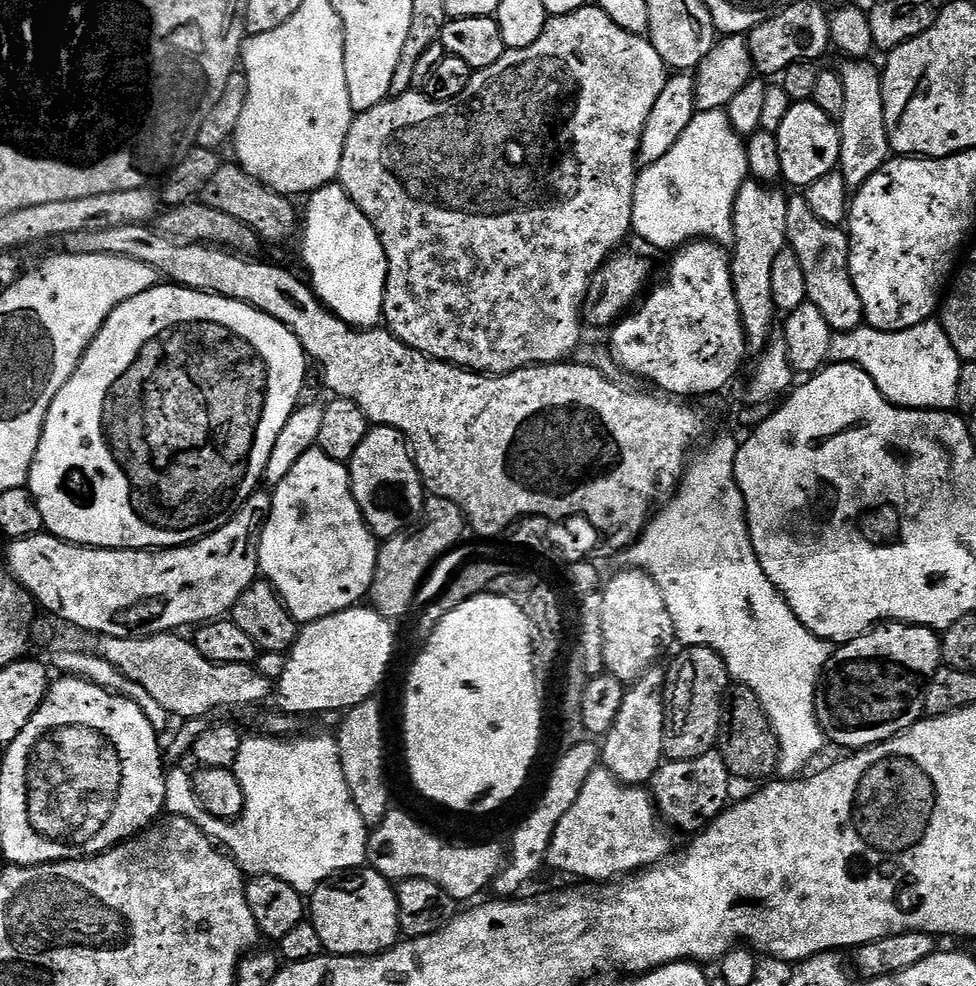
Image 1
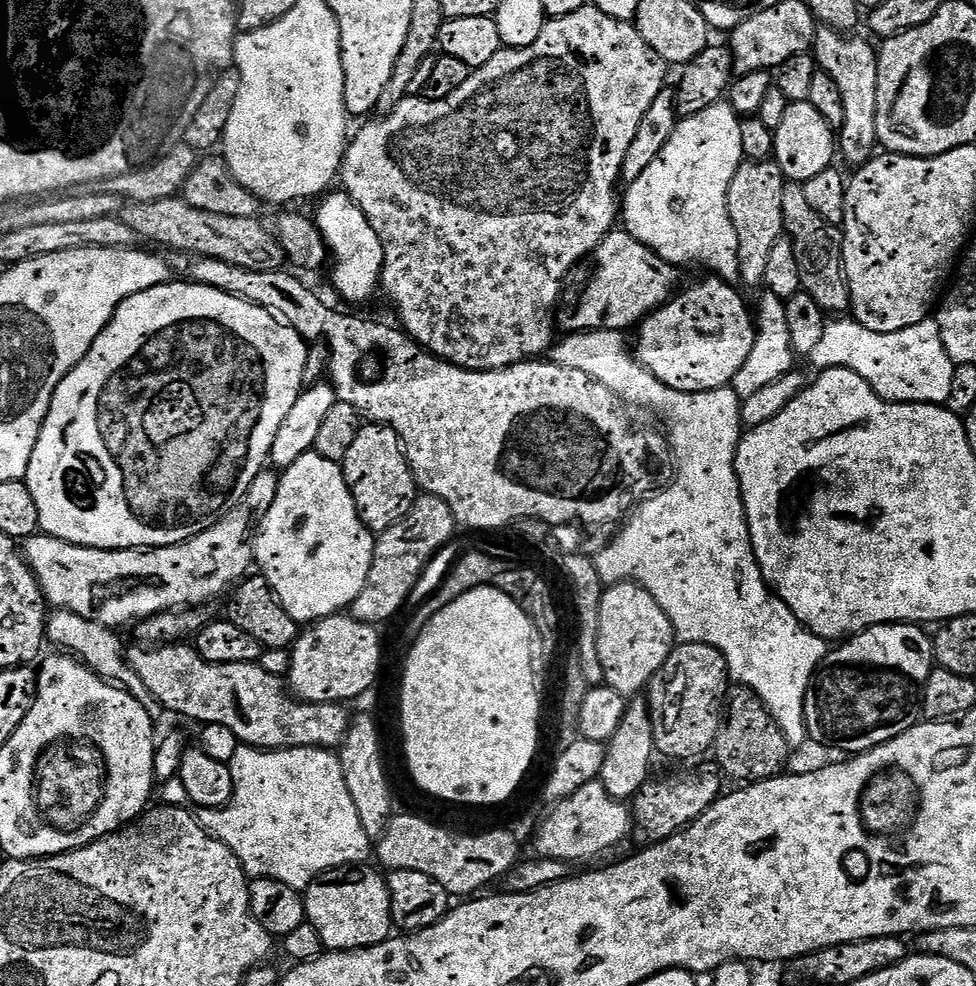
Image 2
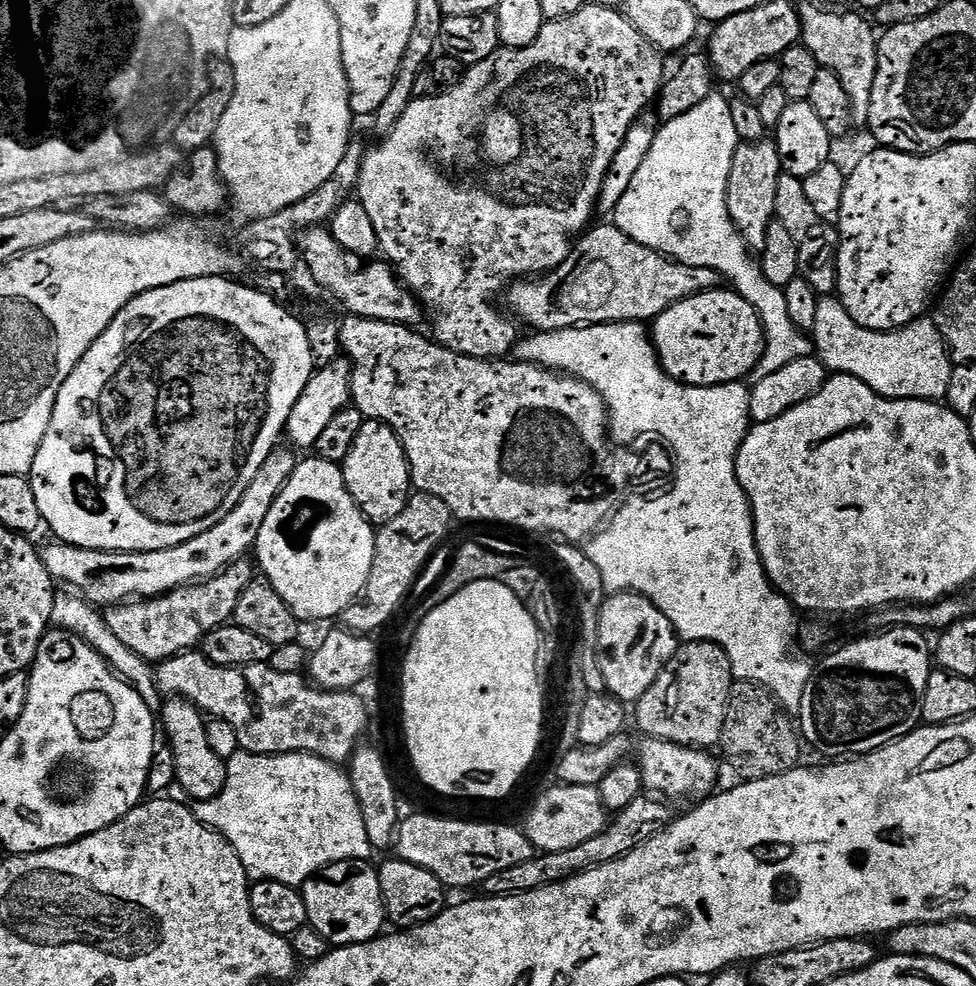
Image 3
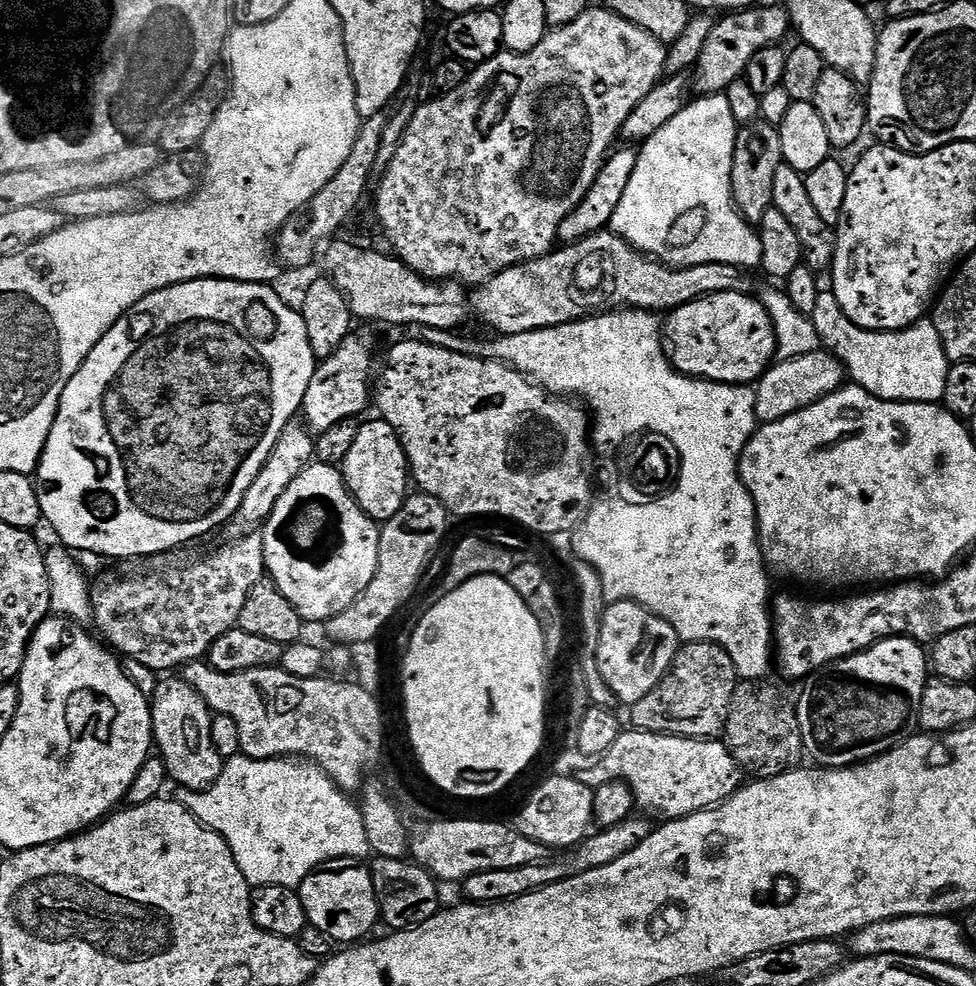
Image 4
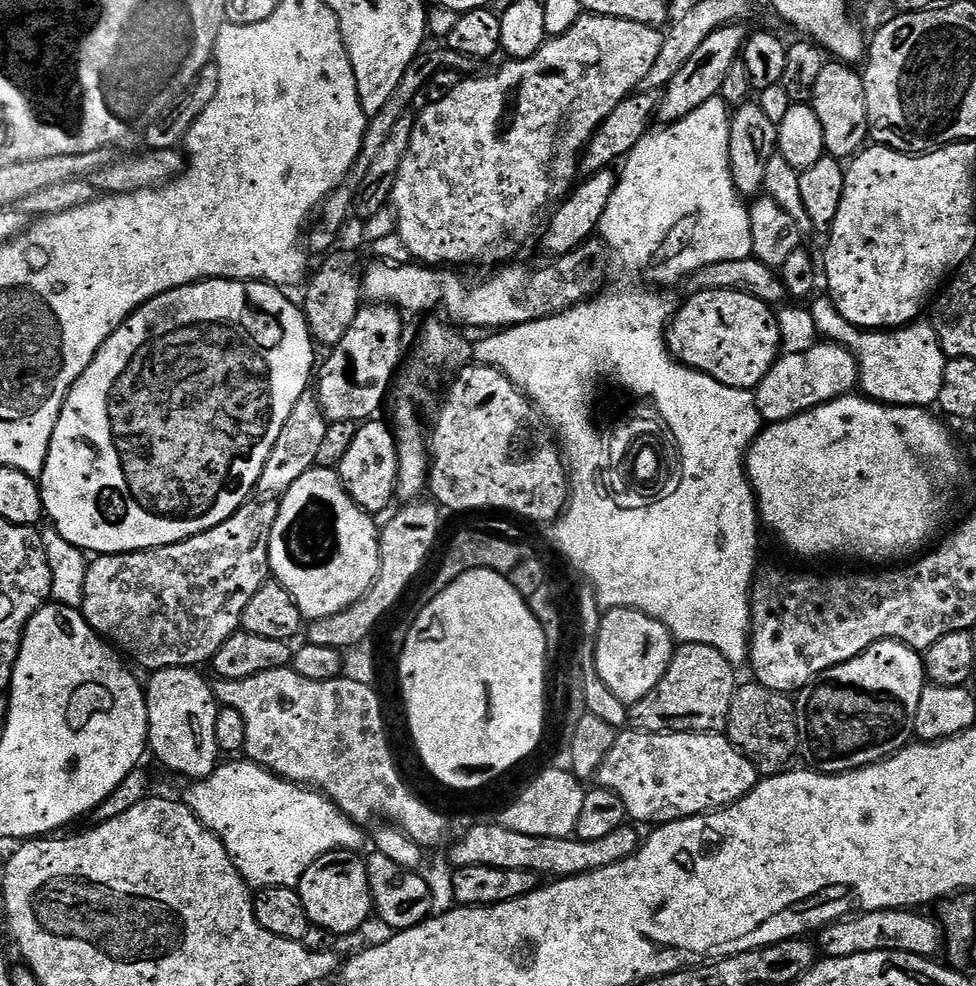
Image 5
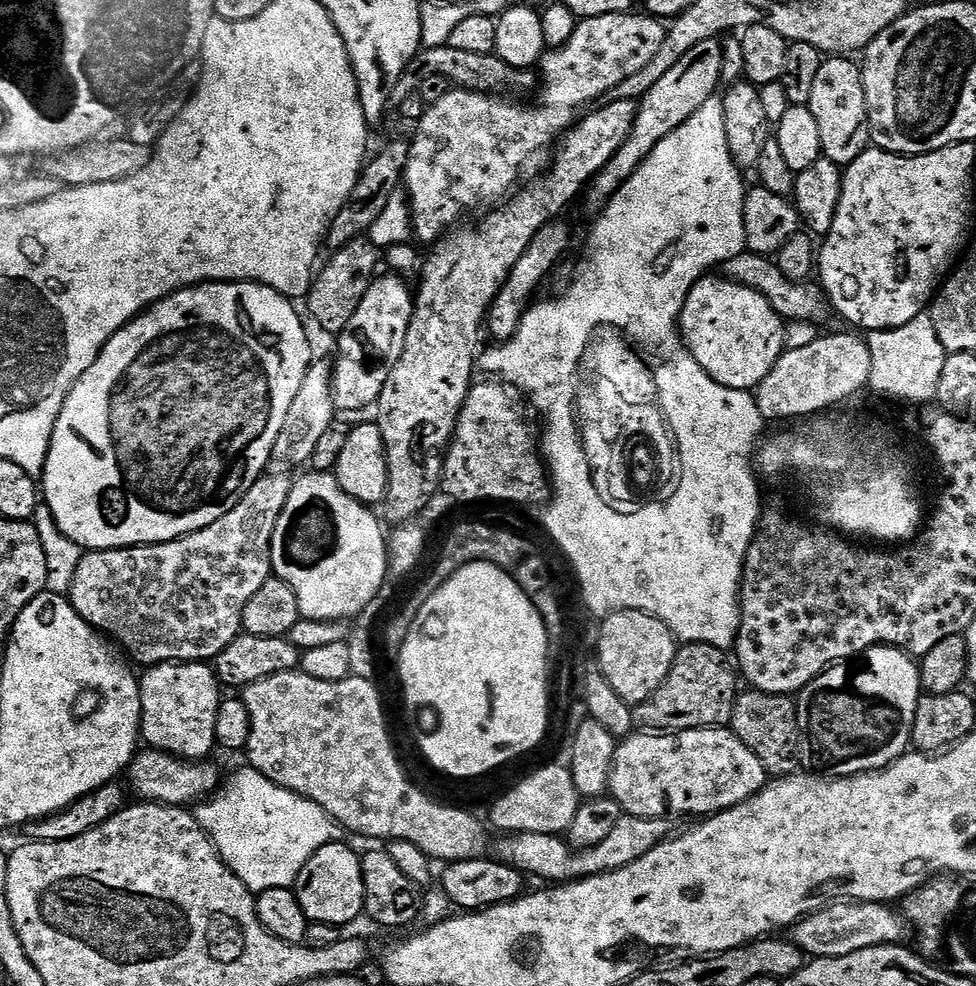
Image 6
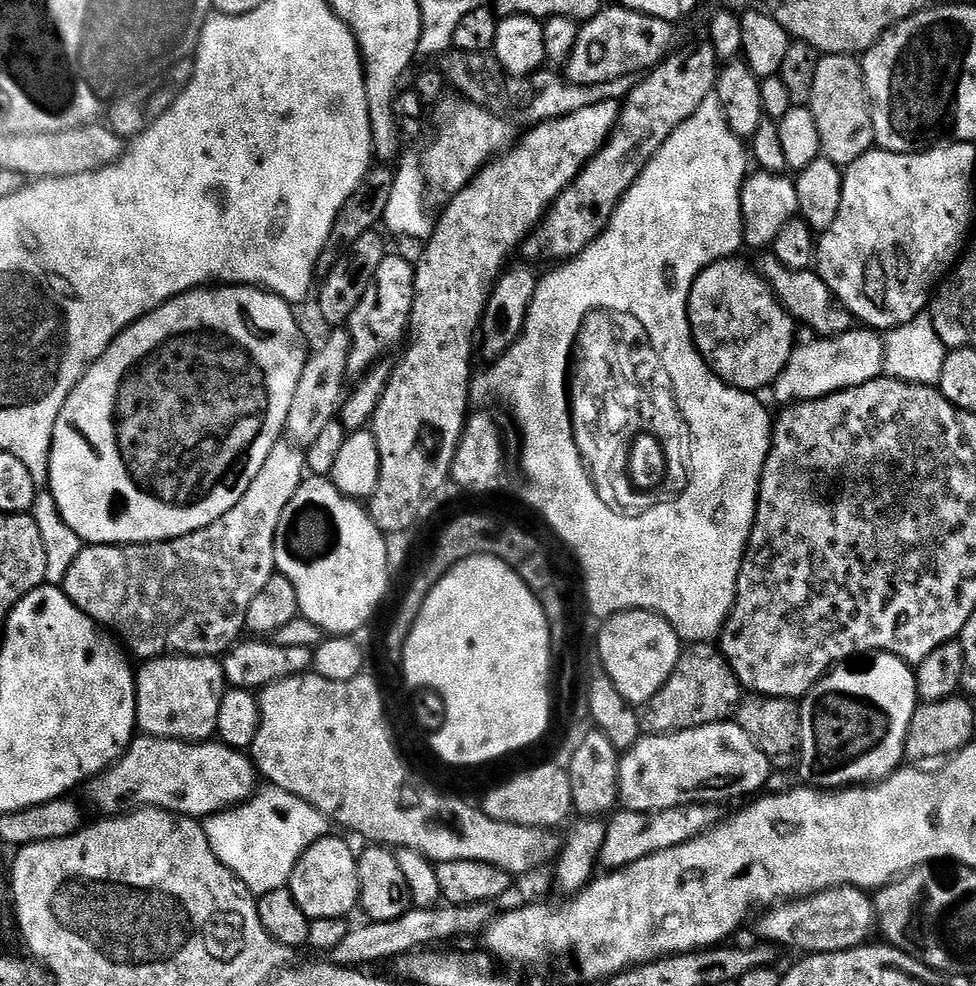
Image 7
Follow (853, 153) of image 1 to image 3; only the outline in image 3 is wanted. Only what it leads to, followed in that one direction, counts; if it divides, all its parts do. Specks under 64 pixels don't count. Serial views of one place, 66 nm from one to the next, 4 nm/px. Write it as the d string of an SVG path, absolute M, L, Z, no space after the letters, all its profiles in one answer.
M816 4L799 5L801 41L810 50L810 54L814 54L821 68L838 74L842 87L850 98L853 125L867 125L870 98L874 94L874 78L878 74L877 29L871 23L868 25L862 17L855 16L860 15L855 11L829 10Z

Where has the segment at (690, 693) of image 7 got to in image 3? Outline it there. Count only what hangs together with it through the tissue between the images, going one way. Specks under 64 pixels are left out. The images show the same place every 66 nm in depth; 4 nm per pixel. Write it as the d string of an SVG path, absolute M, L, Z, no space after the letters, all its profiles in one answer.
M705 640L681 643L674 658L666 662L662 674L654 678L654 686L636 701L634 724L636 720L643 735L650 740L665 740L687 748L715 749L722 738L733 683L732 663L726 650Z

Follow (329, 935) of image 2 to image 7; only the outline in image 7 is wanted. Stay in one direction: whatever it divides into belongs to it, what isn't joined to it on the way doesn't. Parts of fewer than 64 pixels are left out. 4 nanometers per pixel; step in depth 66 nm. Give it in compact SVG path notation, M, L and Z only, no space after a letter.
M335 834L323 836L300 855L288 887L292 889L294 902L302 906L309 921L318 918L348 918L352 911L357 911L360 903L357 859L357 853L352 853L351 846L339 840Z

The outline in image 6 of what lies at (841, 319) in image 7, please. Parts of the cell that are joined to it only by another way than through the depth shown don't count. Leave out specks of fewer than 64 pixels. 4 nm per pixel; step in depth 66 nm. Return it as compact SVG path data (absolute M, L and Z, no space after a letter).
M745 250L742 254L725 260L722 265L722 272L727 279L734 281L734 283L762 294L762 298L766 298L766 302L770 302L770 306L785 322L797 320L797 325L800 326L806 324L820 326L823 325L822 322L827 318L828 312L830 313L829 301L819 283L801 282L786 278L786 274L782 274L782 270L778 270L775 259L759 256L757 252Z

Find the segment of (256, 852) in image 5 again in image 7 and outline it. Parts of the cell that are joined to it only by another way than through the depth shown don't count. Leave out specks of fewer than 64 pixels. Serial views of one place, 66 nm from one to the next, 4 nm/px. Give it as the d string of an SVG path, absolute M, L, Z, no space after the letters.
M271 786L261 787L245 804L237 804L234 808L227 808L225 812L203 817L202 823L206 842L210 842L210 850L214 850L218 862L229 868L257 898L270 890L288 887L300 855L330 832L330 821L318 810L314 810L310 802L302 802L302 798Z

